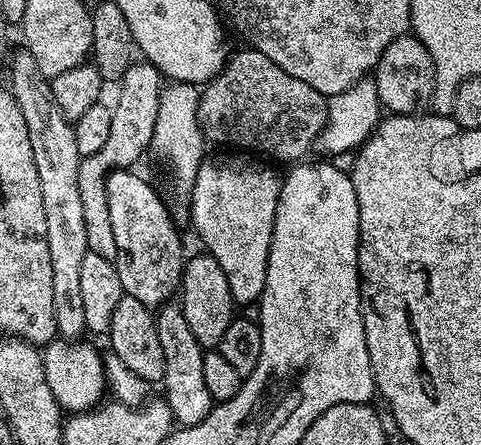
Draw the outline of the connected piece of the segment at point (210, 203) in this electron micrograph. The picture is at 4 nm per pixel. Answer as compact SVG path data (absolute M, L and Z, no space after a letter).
M244 156L213 157L201 162L199 171L193 180L193 192L188 202L189 209L193 212L193 225L205 244L204 252L214 257L216 263L227 275L231 295L238 306L253 302L260 302L261 292L267 279L267 263L271 251L271 239L275 227L275 211L281 194L282 178L277 177L273 169L265 165L256 165L253 161L244 161Z

